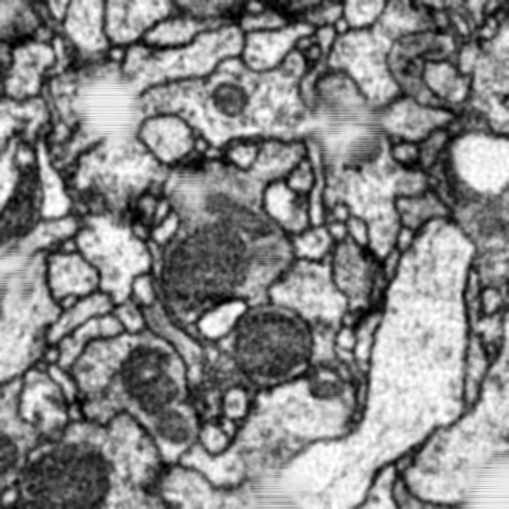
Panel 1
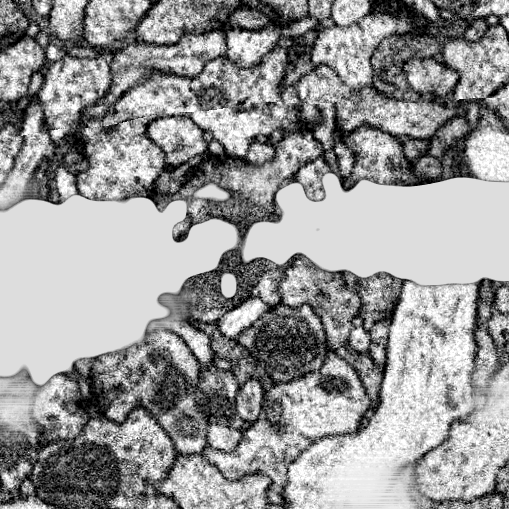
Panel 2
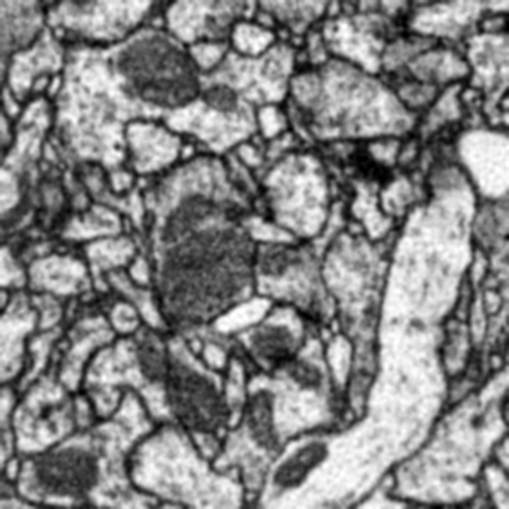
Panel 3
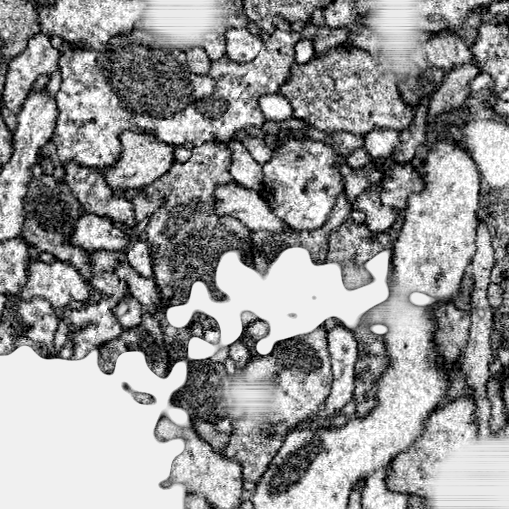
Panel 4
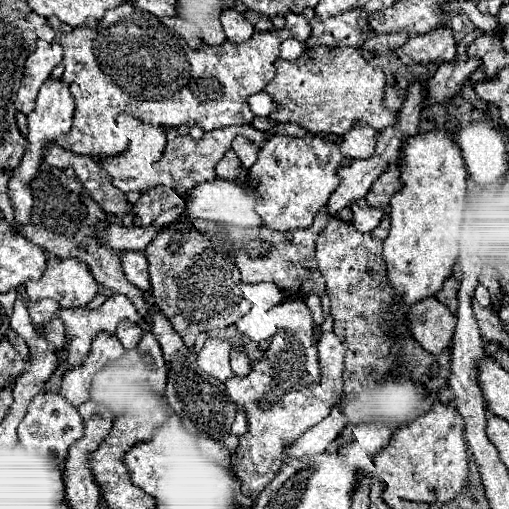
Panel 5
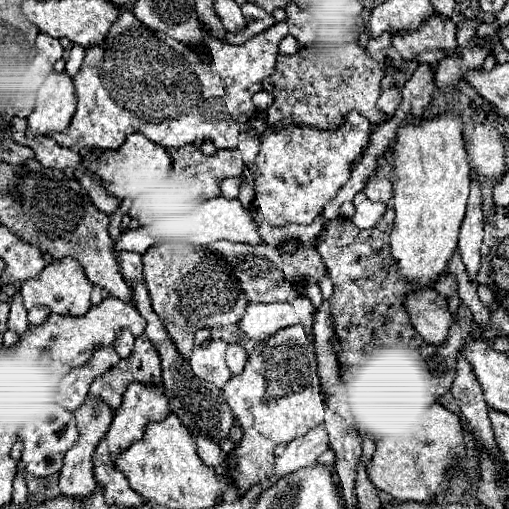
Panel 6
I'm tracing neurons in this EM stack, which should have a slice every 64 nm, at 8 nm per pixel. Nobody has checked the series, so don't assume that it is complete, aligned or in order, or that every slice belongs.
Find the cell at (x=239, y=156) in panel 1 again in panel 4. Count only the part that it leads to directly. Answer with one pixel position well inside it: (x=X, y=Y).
(x=257, y=147)

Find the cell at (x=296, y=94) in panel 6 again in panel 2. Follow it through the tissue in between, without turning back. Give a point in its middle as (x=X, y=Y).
(x=401, y=113)

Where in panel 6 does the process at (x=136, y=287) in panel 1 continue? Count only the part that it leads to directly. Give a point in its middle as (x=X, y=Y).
(x=132, y=269)

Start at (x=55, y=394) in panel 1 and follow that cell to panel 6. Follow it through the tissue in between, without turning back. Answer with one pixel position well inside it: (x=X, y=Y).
(x=48, y=432)

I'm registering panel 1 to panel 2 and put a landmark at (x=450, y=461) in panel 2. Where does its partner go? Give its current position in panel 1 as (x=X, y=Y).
(x=435, y=462)

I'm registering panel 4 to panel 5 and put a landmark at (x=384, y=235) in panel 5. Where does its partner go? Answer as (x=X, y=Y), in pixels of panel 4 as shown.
(x=396, y=235)

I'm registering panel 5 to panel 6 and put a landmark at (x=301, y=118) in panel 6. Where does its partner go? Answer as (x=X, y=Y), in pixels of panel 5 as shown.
(x=298, y=121)

